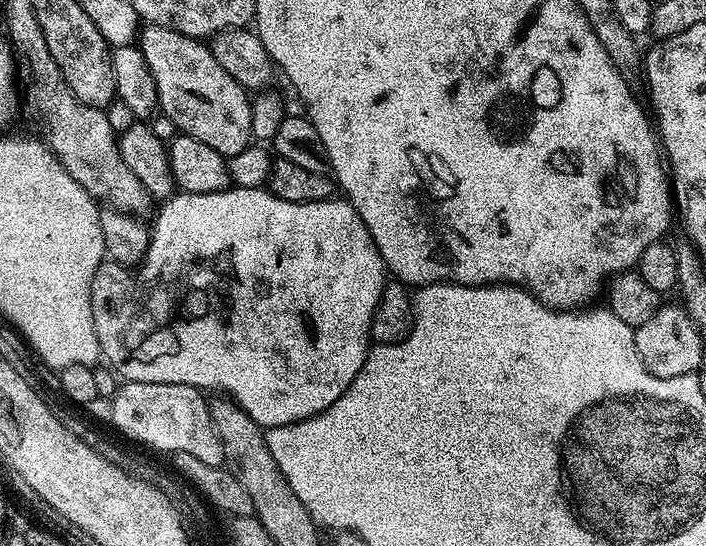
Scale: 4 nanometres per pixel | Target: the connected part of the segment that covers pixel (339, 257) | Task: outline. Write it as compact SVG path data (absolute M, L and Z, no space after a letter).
M230 187L223 191L214 191L210 194L194 194L193 192L176 192L163 201L158 207L156 214L156 225L151 225L150 231L152 241L144 255L144 261L132 267L123 264L114 264L105 262L94 274L94 282L92 283L92 309L94 310L94 330L98 334L98 342L100 343L100 355L114 369L117 377L123 378L128 382L158 382L159 384L189 384L191 388L199 388L201 390L209 390L208 388L221 388L225 397L231 398L233 402L242 410L246 410L246 414L250 414L250 418L255 424L259 424L261 428L267 430L274 426L286 426L293 424L299 420L305 420L311 416L322 414L330 406L334 406L334 402L338 402L338 398L342 398L342 394L346 394L346 390L350 386L350 382L354 382L354 378L362 370L362 366L368 357L370 347L370 337L372 335L372 319L374 318L374 310L380 301L380 295L386 283L386 269L384 267L384 259L378 254L378 246L374 242L374 238L370 238L370 230L366 230L366 226L362 222L362 218L354 210L354 206L348 203L347 199L332 197L330 199L311 200L310 202L286 202L282 198L278 198L274 193L264 188L238 188Z

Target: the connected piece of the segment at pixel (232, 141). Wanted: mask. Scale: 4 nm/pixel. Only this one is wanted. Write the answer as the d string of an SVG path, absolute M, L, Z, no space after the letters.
M145 23L138 33L138 47L150 66L150 74L154 74L159 111L164 111L183 135L206 142L206 146L218 150L225 158L246 150L253 143L249 93L222 70L207 43L161 24Z

